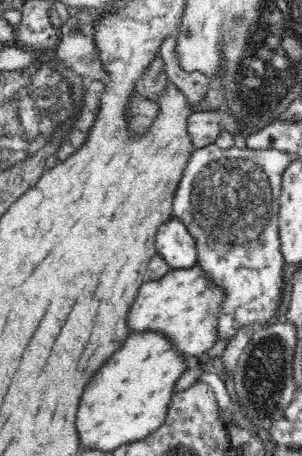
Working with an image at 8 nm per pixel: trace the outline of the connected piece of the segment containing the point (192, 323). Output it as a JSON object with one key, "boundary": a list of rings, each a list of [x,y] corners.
{"boundary":[[[196,262],[188,269],[171,269],[156,281],[149,279],[139,287],[136,299],[126,315],[130,332],[152,330],[166,335],[184,357],[206,353],[216,345],[218,313],[226,299],[226,290],[206,278],[206,272]]]}

